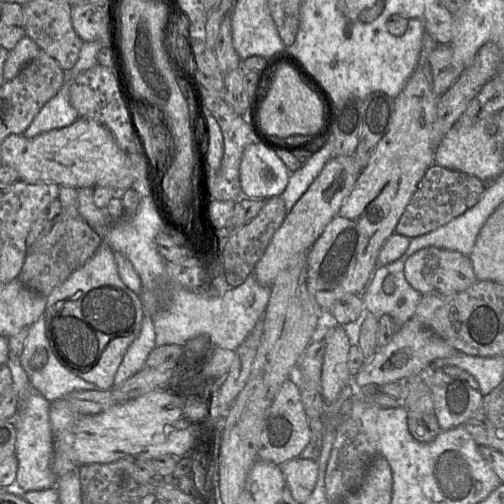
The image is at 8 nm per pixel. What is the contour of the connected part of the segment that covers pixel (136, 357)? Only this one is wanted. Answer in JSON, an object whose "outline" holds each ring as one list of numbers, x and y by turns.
{"outline":[[145,314,139,336,126,351,123,360,115,374,114,386,117,386,145,367,146,360,151,351,156,347,156,332,151,316]]}

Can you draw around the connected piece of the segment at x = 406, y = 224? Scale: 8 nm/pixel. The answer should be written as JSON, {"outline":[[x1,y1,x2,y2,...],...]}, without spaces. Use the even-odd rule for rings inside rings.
{"outline":[[433,163,419,182,407,204,395,232,410,239,427,234,474,206,486,189,480,178]]}

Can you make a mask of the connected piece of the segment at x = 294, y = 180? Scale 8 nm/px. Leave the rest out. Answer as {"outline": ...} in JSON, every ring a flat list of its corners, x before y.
{"outline":[[328,141,325,146,306,162,300,169,291,172,286,189,281,194,289,212,303,196,310,185,318,177,326,163,332,158,333,143]]}

